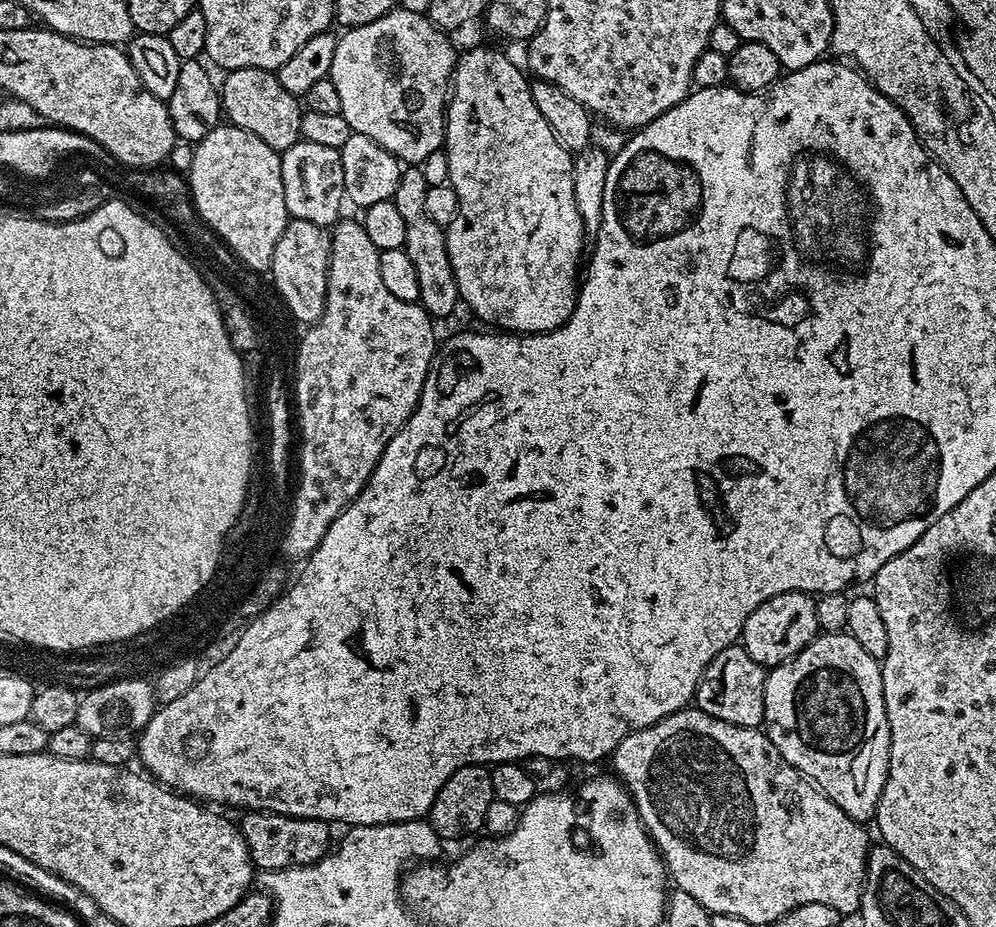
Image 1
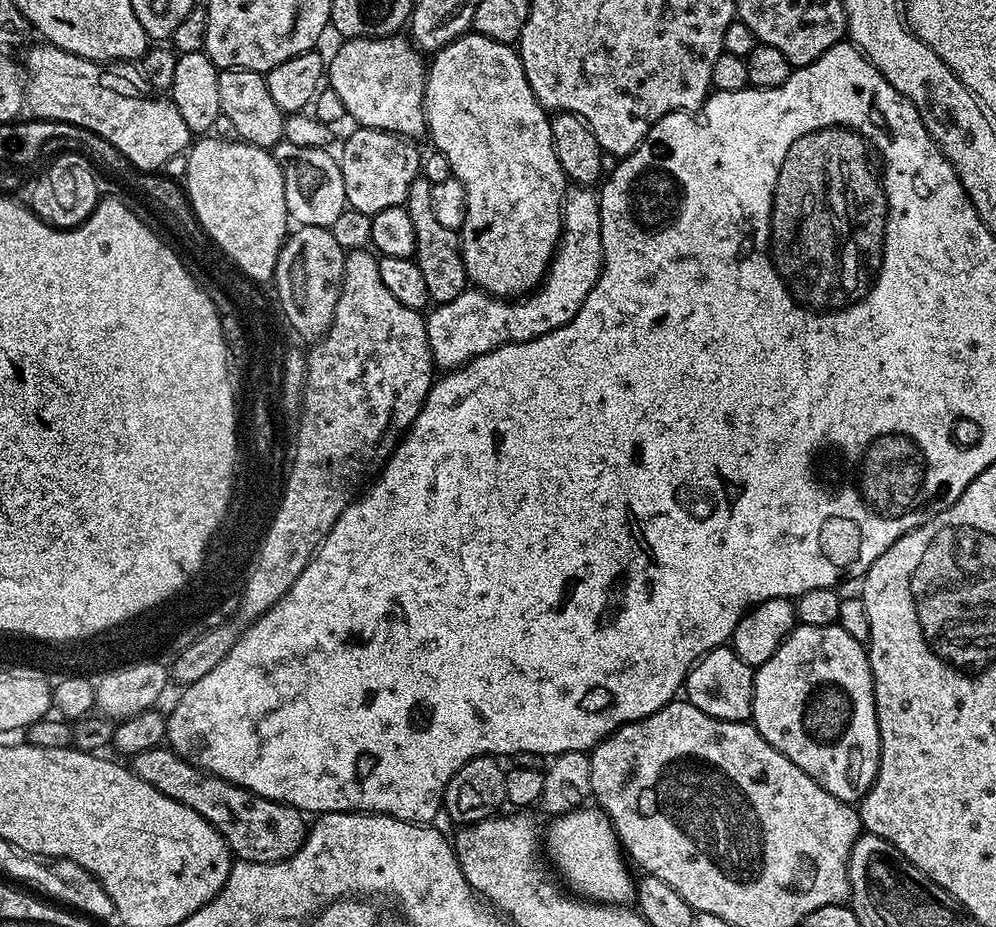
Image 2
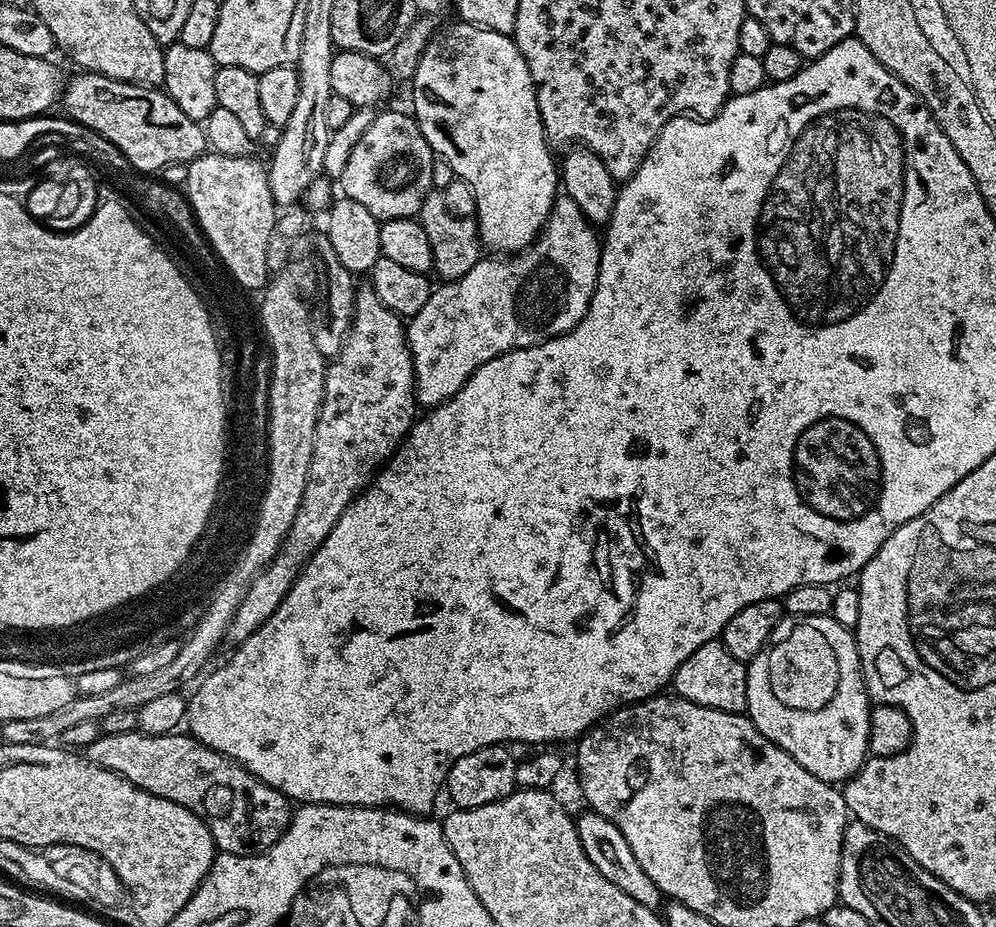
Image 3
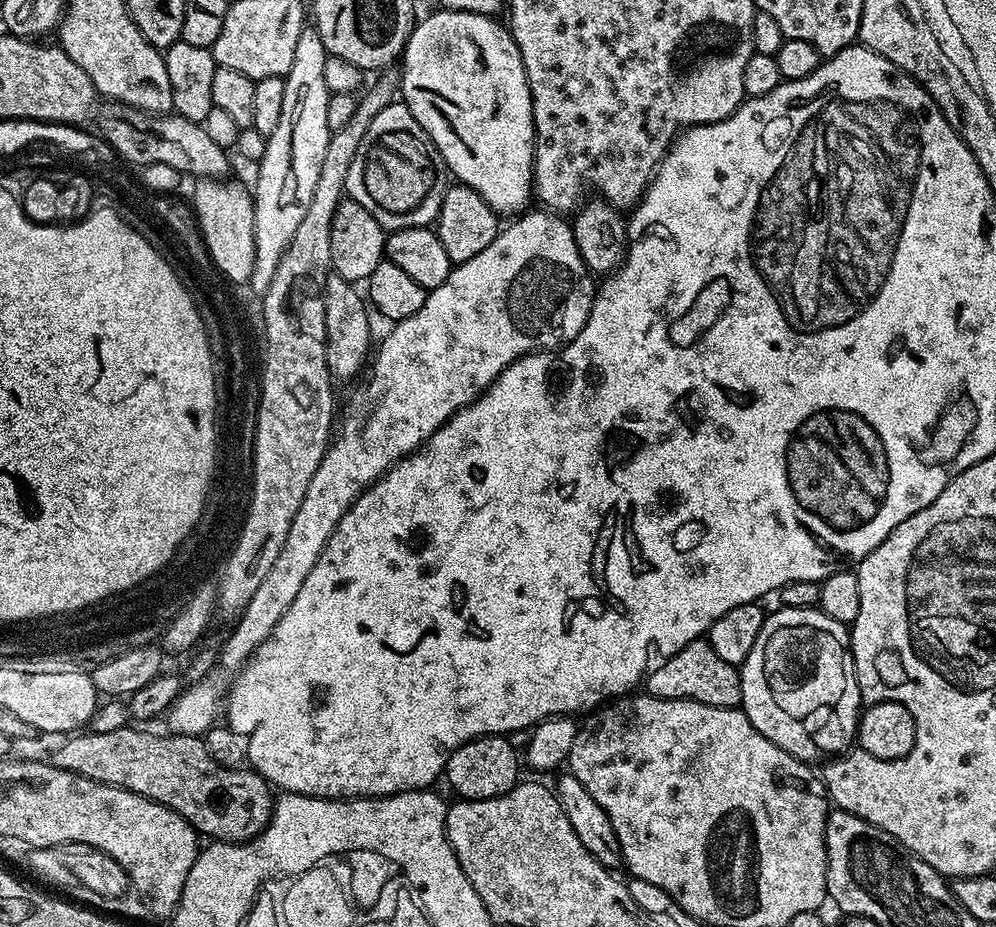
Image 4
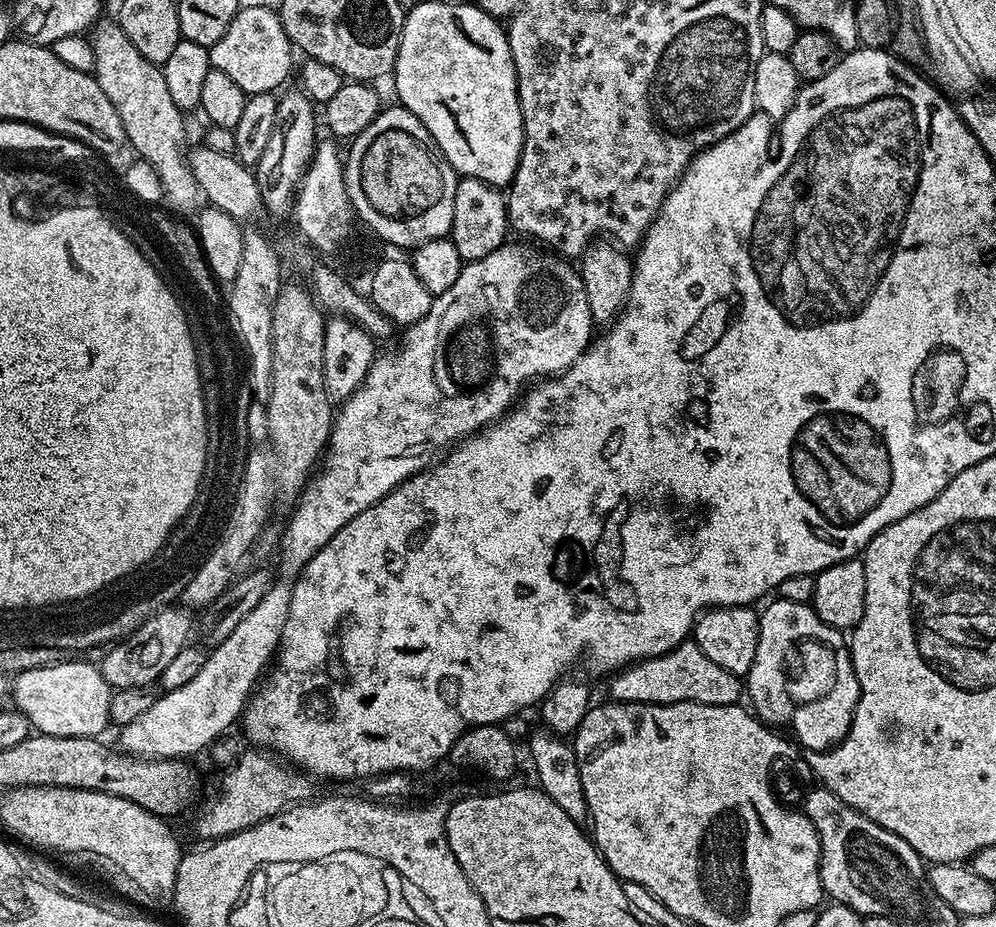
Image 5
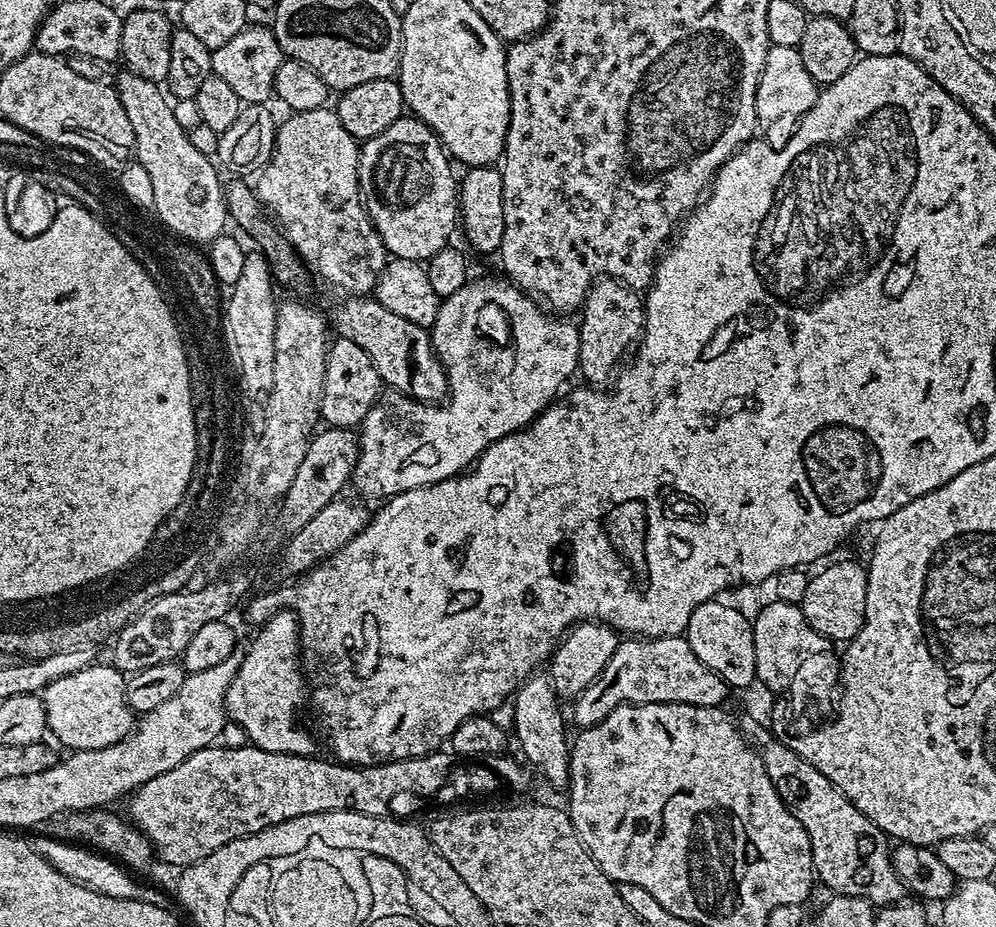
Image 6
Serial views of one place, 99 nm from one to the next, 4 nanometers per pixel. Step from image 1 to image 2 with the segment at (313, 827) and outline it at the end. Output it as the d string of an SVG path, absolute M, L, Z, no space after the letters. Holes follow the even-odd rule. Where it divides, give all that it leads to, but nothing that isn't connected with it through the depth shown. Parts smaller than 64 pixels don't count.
M167 746L138 753L131 757L130 767L138 778L142 778L142 782L150 782L154 790L202 814L202 818L206 818L206 822L213 824L222 834L236 860L273 864L294 855L308 837L310 824L305 813L289 804L262 798L242 786L230 783L229 780L195 768Z

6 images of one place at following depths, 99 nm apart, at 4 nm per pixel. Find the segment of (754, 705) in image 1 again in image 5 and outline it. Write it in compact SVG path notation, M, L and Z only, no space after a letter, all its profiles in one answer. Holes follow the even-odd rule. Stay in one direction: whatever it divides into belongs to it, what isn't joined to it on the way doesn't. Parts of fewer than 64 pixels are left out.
M692 638L685 640L677 648L671 648L666 654L629 664L627 668L615 673L611 680L611 699L626 704L694 702L710 706L730 706L741 703L746 692L741 677L730 674L730 670L722 670L722 666L710 662L710 658L702 654L702 650Z

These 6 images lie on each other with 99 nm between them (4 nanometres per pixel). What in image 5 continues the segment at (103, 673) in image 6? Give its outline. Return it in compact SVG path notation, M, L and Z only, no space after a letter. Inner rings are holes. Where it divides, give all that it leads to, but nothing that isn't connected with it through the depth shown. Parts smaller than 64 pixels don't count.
M61 659L58 664L42 666L34 670L15 673L10 684L11 699L16 699L15 707L27 717L33 729L42 736L61 736L62 738L103 737L104 731L110 728L110 704L113 689L106 682L106 678L94 663L87 664L84 660Z

